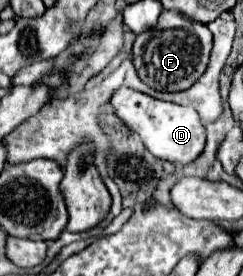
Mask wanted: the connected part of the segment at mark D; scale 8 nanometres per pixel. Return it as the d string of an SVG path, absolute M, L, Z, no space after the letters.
M122 87L112 97L112 107L116 115L140 135L142 143L148 147L148 151L162 161L170 161L174 165L190 165L196 161L206 145L206 129L198 117L198 113L188 105L176 105L168 101L158 101L154 97L148 97L144 93L132 91L128 87Z

